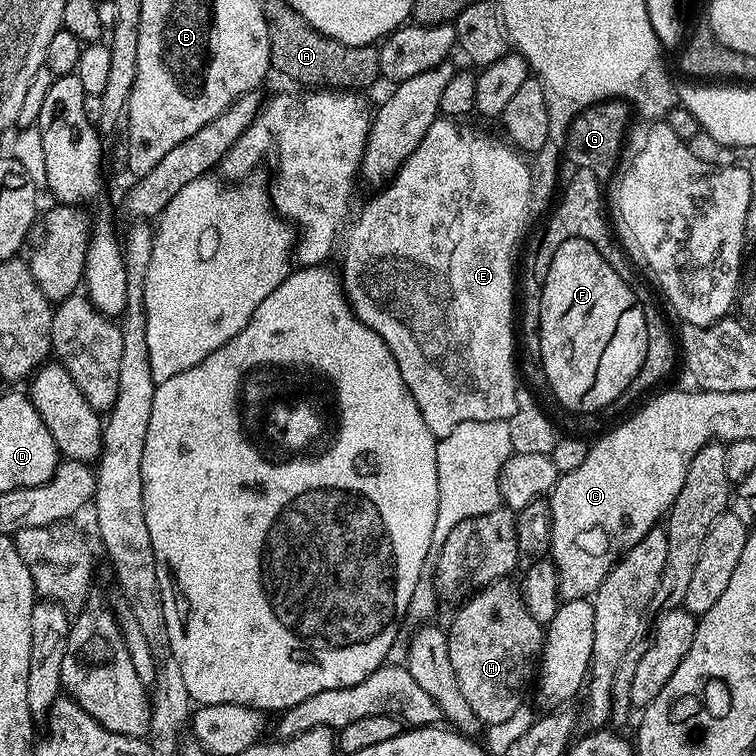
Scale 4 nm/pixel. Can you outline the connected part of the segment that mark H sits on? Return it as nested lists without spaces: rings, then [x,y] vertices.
[[[511,579],[495,580],[478,592],[472,593],[459,605],[452,625],[447,625],[450,666],[454,666],[454,678],[458,678],[458,690],[466,697],[470,710],[478,714],[481,725],[489,726],[503,722],[513,716],[525,703],[524,691],[529,691],[538,672],[540,654],[544,650],[545,629],[534,619],[524,606],[524,598],[519,587],[512,585]]]

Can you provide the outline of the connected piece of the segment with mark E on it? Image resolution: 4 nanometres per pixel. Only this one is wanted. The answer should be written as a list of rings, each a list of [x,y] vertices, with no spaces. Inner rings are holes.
[[[437,118],[426,130],[426,138],[418,142],[418,150],[406,158],[406,162],[395,176],[379,189],[380,192],[360,212],[360,217],[352,224],[348,232],[348,241],[344,244],[344,265],[338,268],[344,294],[352,313],[370,330],[382,338],[398,364],[402,382],[414,398],[422,414],[422,422],[439,438],[450,434],[454,426],[462,422],[494,422],[508,420],[516,409],[516,364],[512,355],[516,352],[516,340],[512,337],[512,255],[516,252],[516,243],[520,240],[520,231],[524,220],[529,219],[528,203],[532,189],[532,170],[529,161],[517,149],[507,143],[499,144],[480,132],[470,132],[459,128],[459,123],[448,118]]]

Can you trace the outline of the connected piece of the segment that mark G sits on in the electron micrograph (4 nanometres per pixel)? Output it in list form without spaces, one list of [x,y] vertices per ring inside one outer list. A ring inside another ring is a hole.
[[[613,98],[590,105],[573,118],[562,145],[560,167],[562,188],[574,187],[572,180],[575,180],[580,172],[589,171],[596,180],[596,190],[607,191],[628,128],[630,114],[632,115],[632,110],[627,101]]]

